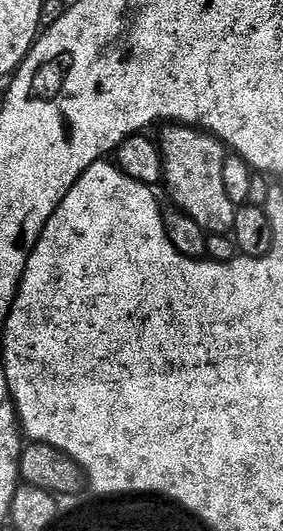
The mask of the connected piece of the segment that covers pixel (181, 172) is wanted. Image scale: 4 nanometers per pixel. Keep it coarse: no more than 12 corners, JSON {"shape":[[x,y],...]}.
{"shape":[[168,125],[158,148],[171,202],[208,235],[227,236],[237,204],[224,144]]}

